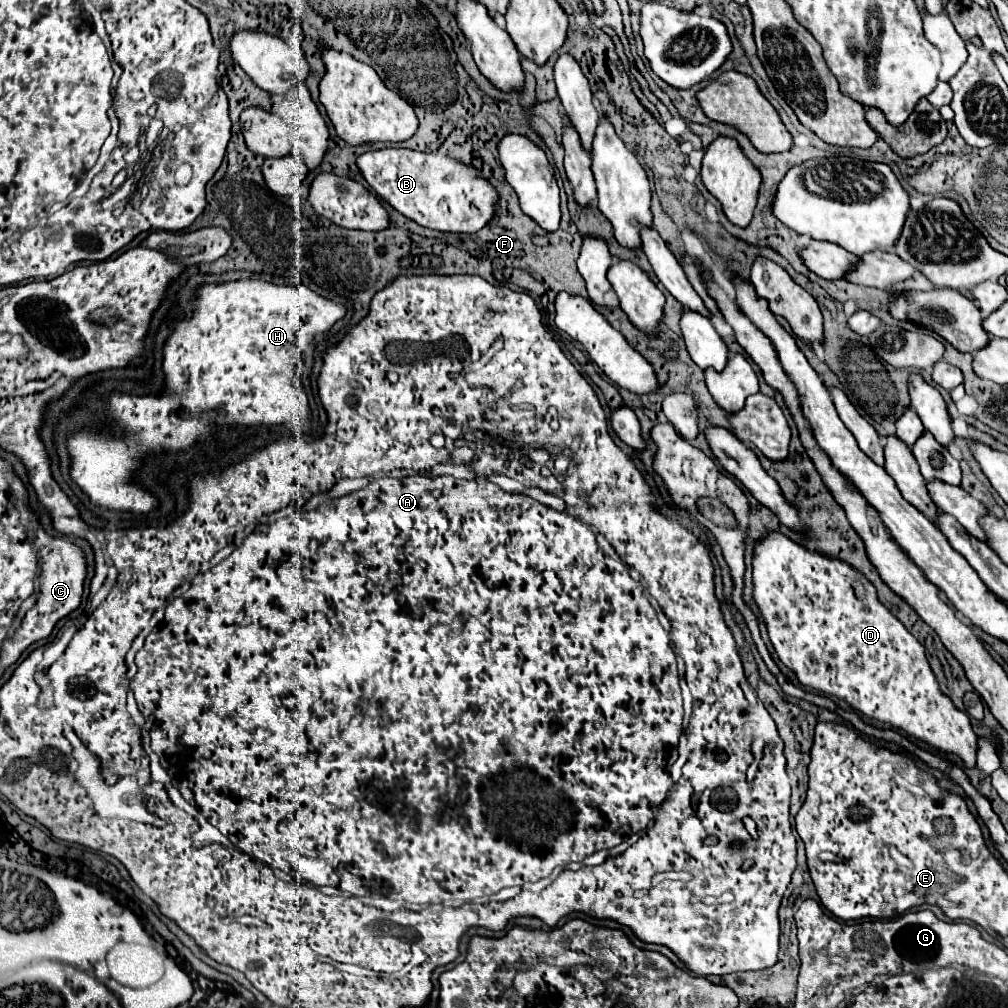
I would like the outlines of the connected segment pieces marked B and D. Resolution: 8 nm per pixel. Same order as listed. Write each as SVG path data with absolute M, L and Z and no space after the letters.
M383 148L359 156L357 164L363 178L385 202L423 228L475 234L495 218L499 204L495 186L491 186L475 166L463 164L451 156L425 154L407 148Z
M773 532L755 546L753 584L755 602L765 618L775 652L781 662L795 672L805 688L843 698L867 718L893 724L909 736L927 742L935 750L961 758L967 768L975 766L977 736L971 730L969 718L961 714L939 690L925 658L925 648L885 606L877 604L877 600L857 598L853 582L845 576L845 564L835 558L809 552L787 536Z

